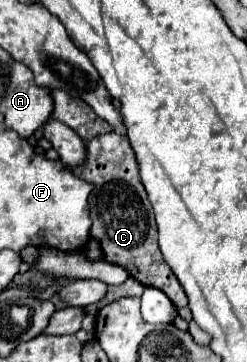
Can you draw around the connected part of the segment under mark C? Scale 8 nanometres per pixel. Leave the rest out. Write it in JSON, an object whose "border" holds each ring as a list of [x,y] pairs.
{"border":[[[106,133],[94,137],[92,141],[88,141],[86,165],[74,167],[74,173],[94,183],[94,191],[90,193],[90,207],[92,207],[90,235],[102,245],[104,259],[108,263],[116,263],[124,267],[130,273],[130,277],[138,279],[142,285],[162,289],[178,309],[184,307],[186,293],[160,253],[158,229],[156,229],[152,205],[140,181],[138,165],[132,147],[128,145],[128,137],[118,133]]]}

